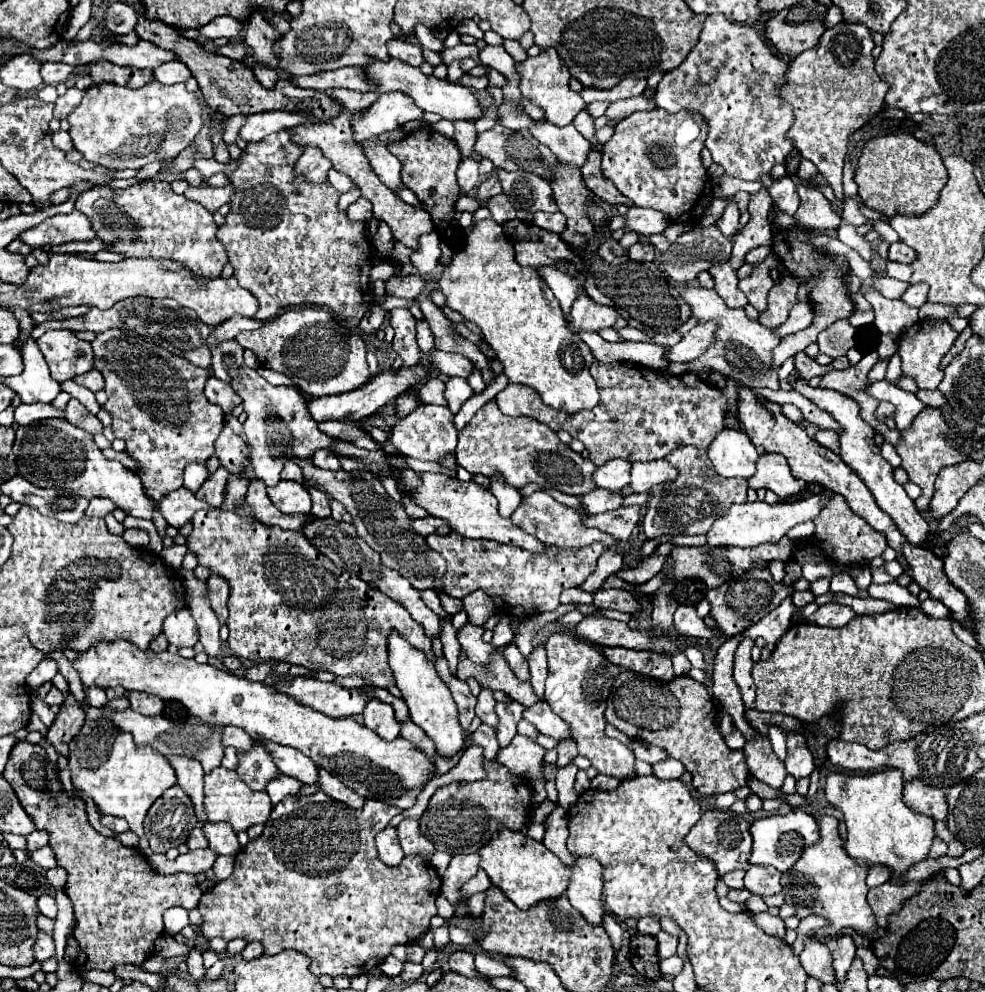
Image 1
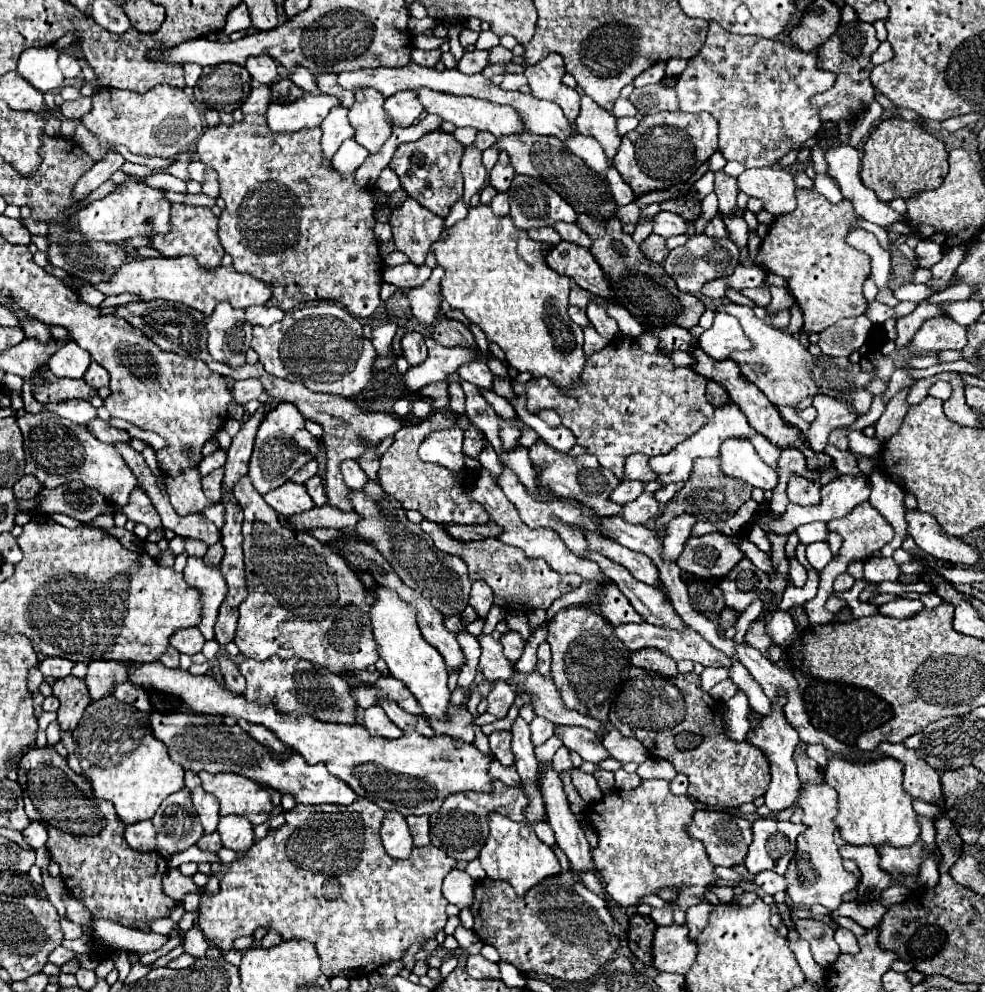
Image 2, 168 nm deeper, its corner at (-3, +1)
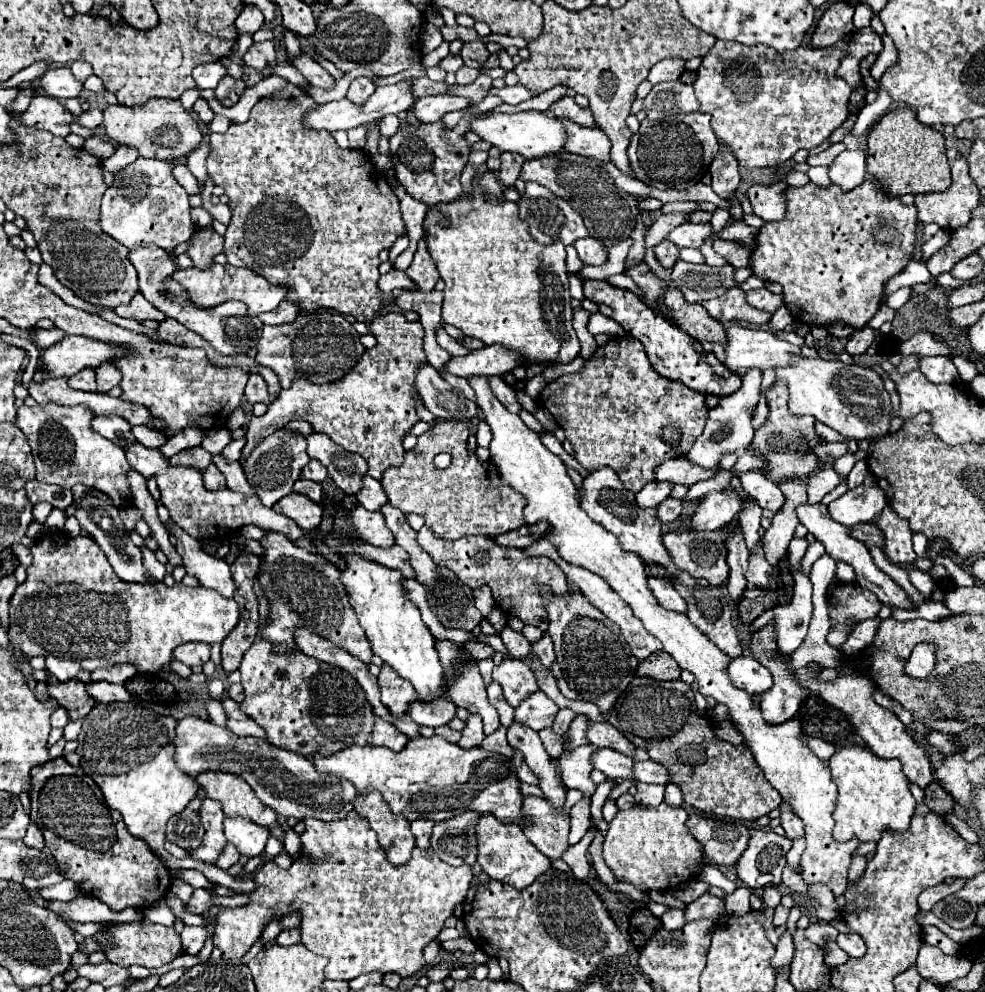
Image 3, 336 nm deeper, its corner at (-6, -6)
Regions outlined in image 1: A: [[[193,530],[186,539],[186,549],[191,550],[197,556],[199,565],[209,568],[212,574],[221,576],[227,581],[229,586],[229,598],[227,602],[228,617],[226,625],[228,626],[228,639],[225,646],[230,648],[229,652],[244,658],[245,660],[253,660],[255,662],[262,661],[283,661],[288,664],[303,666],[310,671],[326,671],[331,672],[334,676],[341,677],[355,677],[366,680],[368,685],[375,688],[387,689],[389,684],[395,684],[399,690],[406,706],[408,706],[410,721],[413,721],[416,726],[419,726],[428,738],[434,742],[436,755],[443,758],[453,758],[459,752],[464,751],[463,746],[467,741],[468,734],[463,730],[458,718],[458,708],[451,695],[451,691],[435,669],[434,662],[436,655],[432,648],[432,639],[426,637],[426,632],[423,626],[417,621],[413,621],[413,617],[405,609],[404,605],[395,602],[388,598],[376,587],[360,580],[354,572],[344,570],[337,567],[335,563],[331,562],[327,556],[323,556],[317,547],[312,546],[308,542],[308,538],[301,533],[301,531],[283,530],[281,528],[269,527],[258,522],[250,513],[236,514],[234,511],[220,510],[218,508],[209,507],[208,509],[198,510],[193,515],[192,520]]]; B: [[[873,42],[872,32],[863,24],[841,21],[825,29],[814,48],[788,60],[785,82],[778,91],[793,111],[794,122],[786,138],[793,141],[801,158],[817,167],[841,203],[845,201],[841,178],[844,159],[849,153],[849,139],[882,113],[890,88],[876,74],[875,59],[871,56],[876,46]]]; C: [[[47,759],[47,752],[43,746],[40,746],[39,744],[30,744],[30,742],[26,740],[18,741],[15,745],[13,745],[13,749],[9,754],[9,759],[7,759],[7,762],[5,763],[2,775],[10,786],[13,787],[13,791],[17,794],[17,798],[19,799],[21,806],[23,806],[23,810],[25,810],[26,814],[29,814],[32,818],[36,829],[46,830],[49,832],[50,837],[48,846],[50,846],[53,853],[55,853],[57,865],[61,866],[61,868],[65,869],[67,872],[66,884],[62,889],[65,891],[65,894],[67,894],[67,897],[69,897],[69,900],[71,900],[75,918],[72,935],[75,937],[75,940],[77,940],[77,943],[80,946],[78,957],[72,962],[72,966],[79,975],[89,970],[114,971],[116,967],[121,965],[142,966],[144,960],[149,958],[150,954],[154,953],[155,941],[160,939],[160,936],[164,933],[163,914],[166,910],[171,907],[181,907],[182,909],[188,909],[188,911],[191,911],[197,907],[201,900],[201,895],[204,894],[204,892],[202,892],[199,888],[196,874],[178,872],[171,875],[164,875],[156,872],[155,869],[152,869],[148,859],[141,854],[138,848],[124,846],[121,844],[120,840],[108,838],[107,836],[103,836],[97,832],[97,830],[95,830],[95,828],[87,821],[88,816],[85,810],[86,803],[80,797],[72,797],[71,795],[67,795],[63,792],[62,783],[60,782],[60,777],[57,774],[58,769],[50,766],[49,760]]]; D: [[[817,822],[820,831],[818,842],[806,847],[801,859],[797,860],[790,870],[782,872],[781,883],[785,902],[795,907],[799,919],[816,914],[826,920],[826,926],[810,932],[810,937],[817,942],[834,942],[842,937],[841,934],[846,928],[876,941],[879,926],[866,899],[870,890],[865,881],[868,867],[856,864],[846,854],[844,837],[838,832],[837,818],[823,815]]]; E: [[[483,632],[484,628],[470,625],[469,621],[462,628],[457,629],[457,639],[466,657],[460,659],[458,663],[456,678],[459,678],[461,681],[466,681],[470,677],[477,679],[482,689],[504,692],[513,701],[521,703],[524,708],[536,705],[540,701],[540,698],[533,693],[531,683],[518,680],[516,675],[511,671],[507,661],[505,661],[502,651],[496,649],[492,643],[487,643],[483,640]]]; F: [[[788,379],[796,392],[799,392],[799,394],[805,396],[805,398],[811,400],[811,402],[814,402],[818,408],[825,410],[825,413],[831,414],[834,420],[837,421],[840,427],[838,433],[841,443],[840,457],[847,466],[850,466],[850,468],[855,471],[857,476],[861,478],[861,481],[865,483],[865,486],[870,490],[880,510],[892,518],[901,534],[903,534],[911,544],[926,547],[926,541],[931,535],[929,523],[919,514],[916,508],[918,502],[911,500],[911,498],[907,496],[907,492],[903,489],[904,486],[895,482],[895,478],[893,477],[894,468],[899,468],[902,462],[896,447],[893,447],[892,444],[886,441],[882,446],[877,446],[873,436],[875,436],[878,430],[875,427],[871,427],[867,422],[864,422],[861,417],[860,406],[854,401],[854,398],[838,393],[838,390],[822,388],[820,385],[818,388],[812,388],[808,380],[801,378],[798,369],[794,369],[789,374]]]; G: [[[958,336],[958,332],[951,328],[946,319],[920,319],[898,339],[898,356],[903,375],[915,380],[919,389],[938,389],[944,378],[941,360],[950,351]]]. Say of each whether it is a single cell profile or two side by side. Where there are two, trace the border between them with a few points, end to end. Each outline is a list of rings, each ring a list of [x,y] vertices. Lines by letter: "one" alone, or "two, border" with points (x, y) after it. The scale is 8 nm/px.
A: two, border (433, 664), (404, 637), (393, 631), (387, 640), (387, 661), (396, 684)
B: one
C: one
D: one
E: two, border (495, 648), (483, 664), (478, 664), (466, 658)
F: two, border (880, 447), (881, 456), (893, 468)
G: one

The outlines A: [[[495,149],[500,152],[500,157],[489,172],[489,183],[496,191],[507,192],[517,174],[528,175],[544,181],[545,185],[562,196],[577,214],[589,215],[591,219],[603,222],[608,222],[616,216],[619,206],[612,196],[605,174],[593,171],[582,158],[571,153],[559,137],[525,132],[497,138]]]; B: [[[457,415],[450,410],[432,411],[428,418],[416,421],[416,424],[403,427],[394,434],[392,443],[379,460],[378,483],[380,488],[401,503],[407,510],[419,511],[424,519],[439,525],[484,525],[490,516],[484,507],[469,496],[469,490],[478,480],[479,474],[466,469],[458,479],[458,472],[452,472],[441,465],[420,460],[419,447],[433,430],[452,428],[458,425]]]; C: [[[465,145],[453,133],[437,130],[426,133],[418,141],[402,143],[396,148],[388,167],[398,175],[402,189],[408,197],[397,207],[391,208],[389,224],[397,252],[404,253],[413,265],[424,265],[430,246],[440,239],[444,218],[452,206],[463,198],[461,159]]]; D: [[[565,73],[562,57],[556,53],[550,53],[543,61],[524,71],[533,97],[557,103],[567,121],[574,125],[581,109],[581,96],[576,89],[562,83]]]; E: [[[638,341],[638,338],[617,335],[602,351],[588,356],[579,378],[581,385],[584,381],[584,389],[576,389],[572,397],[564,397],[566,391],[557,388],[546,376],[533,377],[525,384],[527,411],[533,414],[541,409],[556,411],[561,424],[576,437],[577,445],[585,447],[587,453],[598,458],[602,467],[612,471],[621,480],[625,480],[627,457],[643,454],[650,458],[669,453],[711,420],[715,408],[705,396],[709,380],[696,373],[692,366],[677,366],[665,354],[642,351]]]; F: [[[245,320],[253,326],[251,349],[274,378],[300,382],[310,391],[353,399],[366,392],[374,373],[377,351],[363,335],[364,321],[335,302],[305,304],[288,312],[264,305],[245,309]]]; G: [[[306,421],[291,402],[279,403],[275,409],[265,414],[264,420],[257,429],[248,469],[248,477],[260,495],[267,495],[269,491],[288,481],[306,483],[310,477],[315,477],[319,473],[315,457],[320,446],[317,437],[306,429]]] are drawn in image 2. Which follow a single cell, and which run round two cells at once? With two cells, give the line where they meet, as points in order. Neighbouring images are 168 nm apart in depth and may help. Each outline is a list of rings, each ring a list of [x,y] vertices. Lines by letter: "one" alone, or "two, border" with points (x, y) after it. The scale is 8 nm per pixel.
A: two, border (500, 152), (503, 150), (509, 156), (509, 161), (516, 174)
B: one
C: two, border (408, 196), (411, 196), (425, 208), (443, 218)
D: one
E: one
F: two, border (285, 312), (276, 322), (264, 326), (260, 324), (253, 326)
G: two, border (314, 459), (311, 458), (304, 464), (291, 477), (291, 480)

